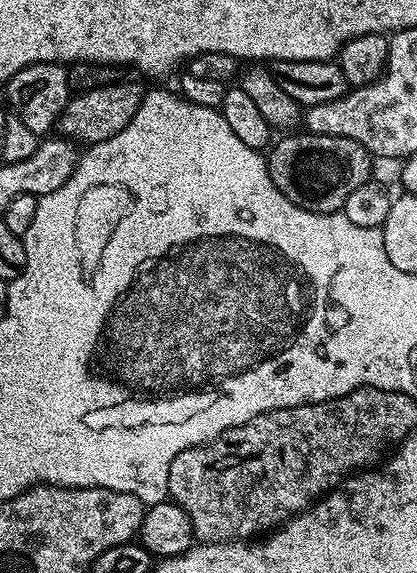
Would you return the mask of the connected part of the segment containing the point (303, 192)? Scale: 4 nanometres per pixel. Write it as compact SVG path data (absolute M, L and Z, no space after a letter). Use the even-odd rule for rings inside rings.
M300 133L285 134L271 144L266 155L268 178L274 181L277 192L287 202L314 213L331 215L339 212L346 197L350 197L350 193L358 189L358 185L373 178L373 155L365 147L358 145L358 141L350 141L350 137L296 134Z

